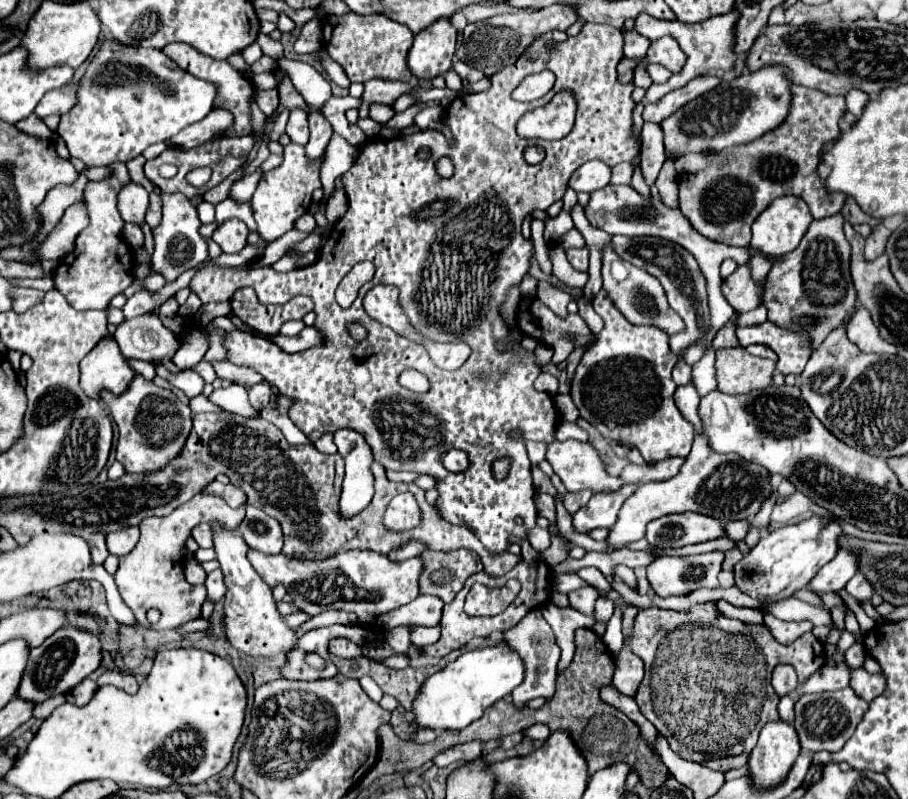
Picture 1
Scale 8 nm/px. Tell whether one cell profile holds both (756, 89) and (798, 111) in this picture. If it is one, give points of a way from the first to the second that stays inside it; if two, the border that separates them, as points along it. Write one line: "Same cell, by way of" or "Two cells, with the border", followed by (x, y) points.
Two cells, with the border (708, 153), (720, 152), (725, 148), (738, 146), (739, 144), (748, 144), (757, 138), (761, 138), (763, 134), (781, 126), (788, 114), (792, 83)

